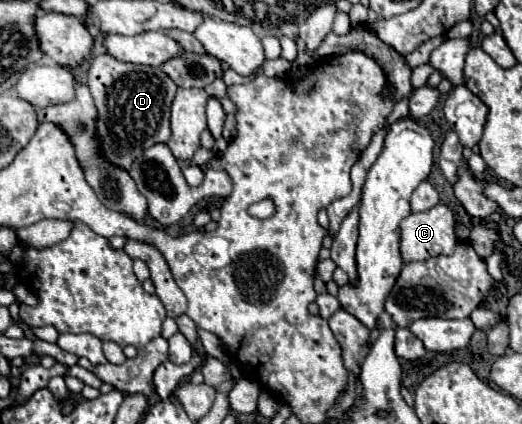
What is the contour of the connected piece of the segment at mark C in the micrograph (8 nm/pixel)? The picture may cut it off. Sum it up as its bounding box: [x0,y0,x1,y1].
[401,203,457,263]

